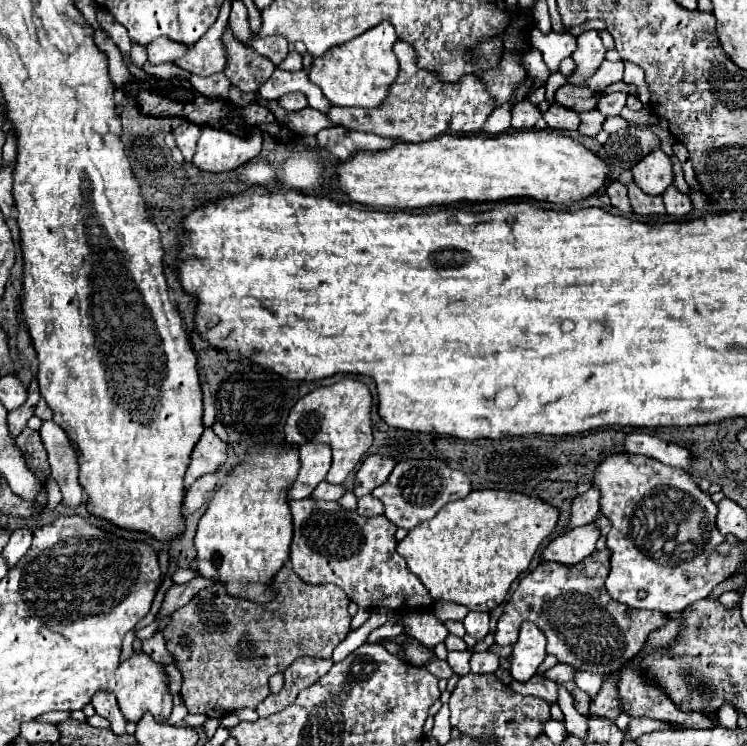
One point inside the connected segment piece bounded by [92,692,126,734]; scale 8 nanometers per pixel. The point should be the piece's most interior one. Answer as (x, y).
(105, 704)

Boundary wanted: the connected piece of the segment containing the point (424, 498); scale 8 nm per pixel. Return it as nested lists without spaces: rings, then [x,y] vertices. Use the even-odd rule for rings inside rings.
[[[402,460],[396,464],[386,484],[378,486],[372,496],[380,498],[386,506],[386,518],[398,528],[412,530],[416,524],[430,520],[436,512],[452,500],[462,500],[470,494],[470,480],[464,472],[452,470],[438,460]]]

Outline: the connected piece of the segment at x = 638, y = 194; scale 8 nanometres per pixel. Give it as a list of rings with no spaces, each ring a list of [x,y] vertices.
[[[634,182],[628,184],[628,198],[630,198],[632,208],[634,208],[636,214],[642,214],[642,216],[664,214],[662,196],[650,196],[650,194],[642,192]]]

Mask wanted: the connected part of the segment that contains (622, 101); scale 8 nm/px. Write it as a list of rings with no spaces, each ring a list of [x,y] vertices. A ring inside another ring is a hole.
[[[621,92],[603,94],[599,98],[597,108],[605,116],[619,115],[626,105],[627,95]]]

